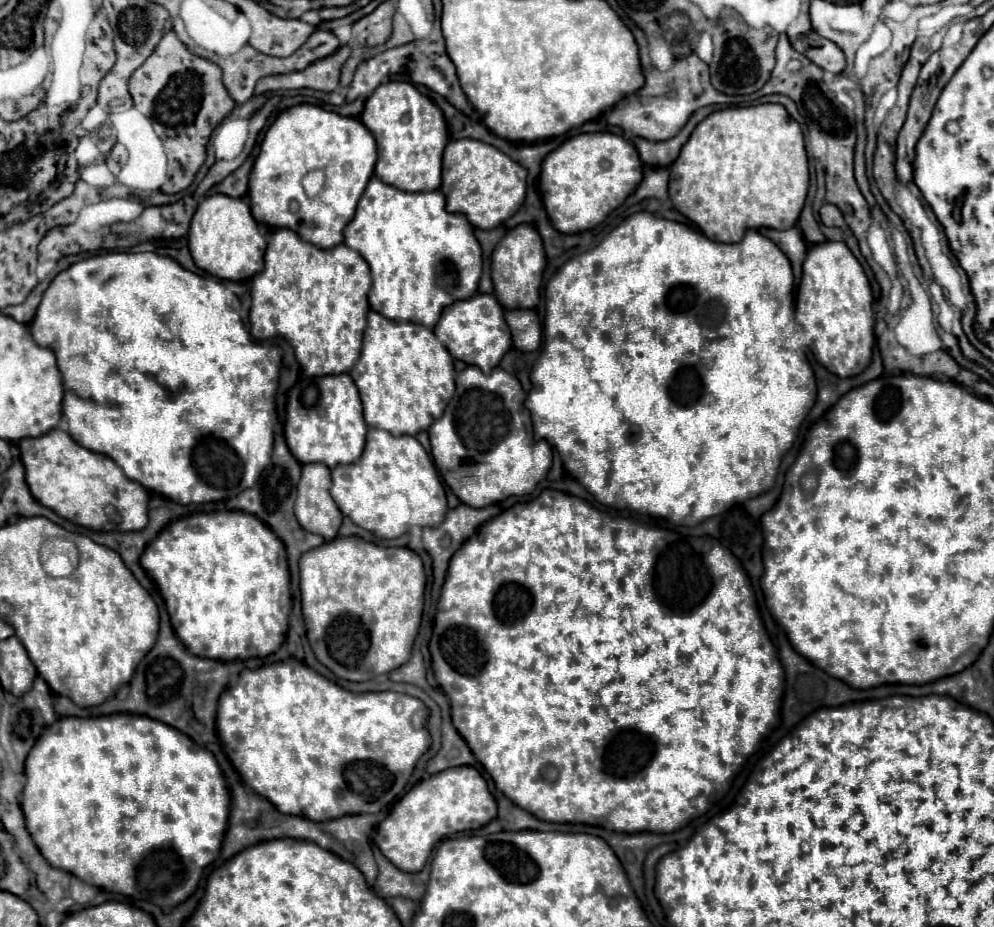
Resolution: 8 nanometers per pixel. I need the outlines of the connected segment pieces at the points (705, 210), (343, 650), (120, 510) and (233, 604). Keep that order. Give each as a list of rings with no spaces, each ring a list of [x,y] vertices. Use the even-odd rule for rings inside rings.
[[[781,104],[725,108],[709,114],[697,124],[669,168],[669,198],[673,208],[715,242],[735,244],[749,228],[793,228],[803,210],[807,188],[809,166],[803,132]]]
[[[335,538],[319,548],[305,552],[299,560],[301,610],[307,640],[315,658],[335,676],[351,682],[365,682],[389,674],[411,656],[423,614],[425,572],[421,558],[409,548],[379,548],[359,538]]]
[[[55,428],[39,438],[21,440],[19,450],[25,466],[25,480],[33,498],[57,512],[61,518],[95,532],[131,532],[145,528],[149,492],[135,480],[125,478],[121,468],[111,458],[81,448],[61,428]],[[107,506],[119,514],[119,522],[107,514]]]
[[[223,510],[223,512],[213,512],[213,514],[193,514],[187,518],[179,518],[171,522],[167,528],[159,532],[159,536],[145,548],[141,556],[141,566],[147,570],[147,574],[155,580],[155,584],[161,590],[161,596],[167,604],[167,612],[173,624],[173,630],[177,638],[185,644],[189,652],[201,658],[211,658],[211,660],[247,660],[247,658],[265,658],[273,654],[285,640],[287,634],[287,616],[291,612],[291,592],[289,592],[289,568],[287,568],[287,554],[283,542],[273,534],[273,530],[257,516],[249,516],[247,512],[237,512],[237,510]]]

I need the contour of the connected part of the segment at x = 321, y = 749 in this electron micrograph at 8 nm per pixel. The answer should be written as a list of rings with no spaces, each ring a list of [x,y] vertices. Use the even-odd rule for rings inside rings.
[[[285,660],[239,674],[237,684],[219,698],[217,734],[241,780],[253,792],[267,798],[279,812],[325,822],[345,814],[381,812],[403,794],[415,762],[431,744],[421,722],[423,712],[423,702],[407,694],[353,694],[299,660]]]

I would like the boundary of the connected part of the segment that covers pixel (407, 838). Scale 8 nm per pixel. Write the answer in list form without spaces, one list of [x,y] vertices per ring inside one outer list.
[[[457,766],[457,768],[447,768],[443,772],[433,774],[427,780],[417,782],[391,810],[391,814],[377,826],[375,838],[373,842],[377,844],[377,848],[381,850],[381,854],[395,864],[399,870],[403,872],[419,872],[433,846],[443,840],[449,834],[457,834],[457,832],[465,832],[465,830],[477,830],[485,824],[489,824],[493,818],[497,816],[497,804],[495,798],[491,796],[491,792],[487,790],[487,782],[481,778],[481,774],[473,768],[473,766]]]

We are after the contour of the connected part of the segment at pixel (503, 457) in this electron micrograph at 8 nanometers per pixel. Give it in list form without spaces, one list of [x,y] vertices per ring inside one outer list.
[[[467,366],[457,376],[457,386],[445,414],[429,428],[431,454],[447,486],[471,508],[485,508],[509,496],[531,494],[547,476],[553,452],[545,440],[535,440],[533,436],[519,380],[503,368],[485,374],[477,366]]]

